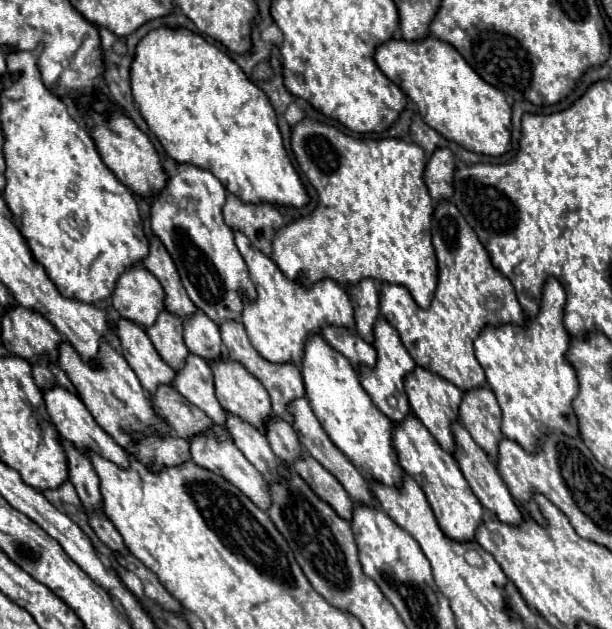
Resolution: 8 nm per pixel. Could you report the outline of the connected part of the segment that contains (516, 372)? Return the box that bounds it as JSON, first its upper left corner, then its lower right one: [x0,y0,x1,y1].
[474,277,578,451]

